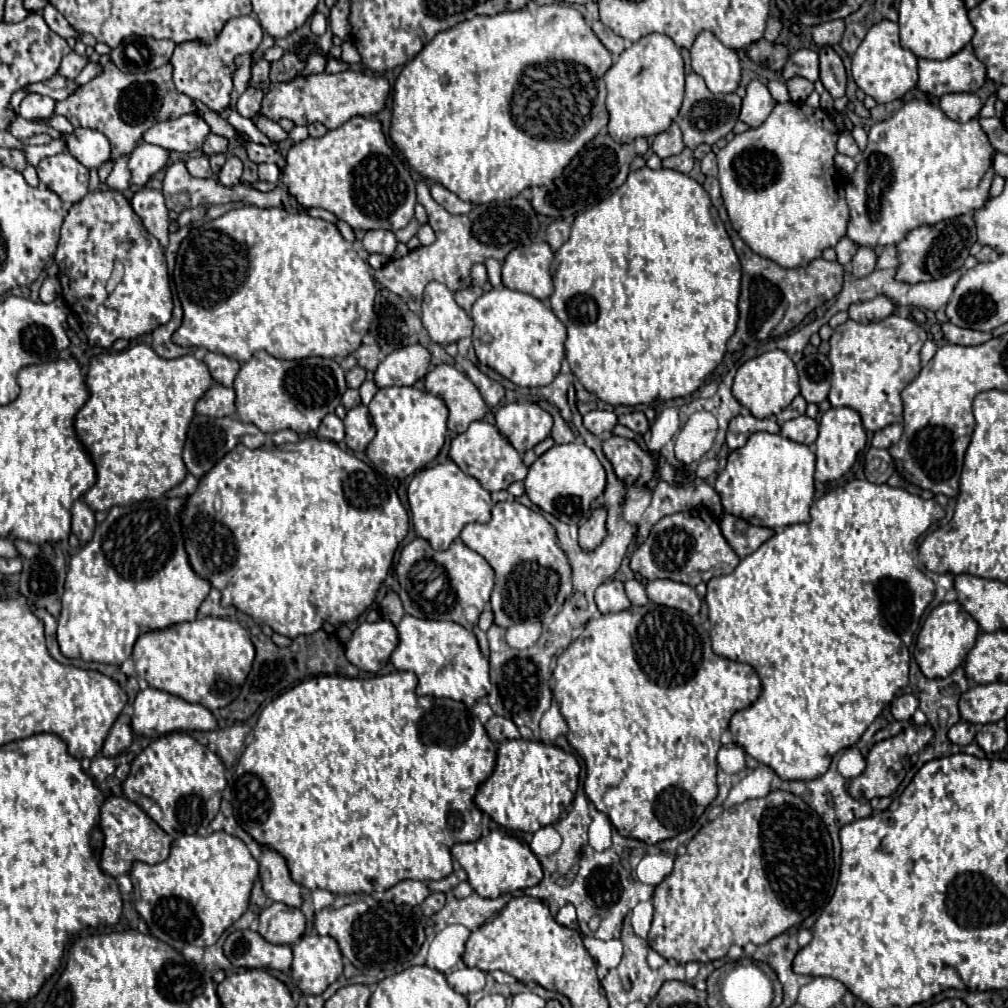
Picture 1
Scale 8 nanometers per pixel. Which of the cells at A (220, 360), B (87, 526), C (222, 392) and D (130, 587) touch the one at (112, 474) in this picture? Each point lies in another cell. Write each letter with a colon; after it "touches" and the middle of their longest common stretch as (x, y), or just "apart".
A: touches (208, 369)
B: touches (88, 505)
C: touches (200, 397)
D: touches (134, 502)

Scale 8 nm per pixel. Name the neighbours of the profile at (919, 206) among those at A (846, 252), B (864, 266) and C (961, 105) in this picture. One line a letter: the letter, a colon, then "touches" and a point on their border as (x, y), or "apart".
A: touches (851, 240)
B: touches (867, 246)
C: touches (953, 118)

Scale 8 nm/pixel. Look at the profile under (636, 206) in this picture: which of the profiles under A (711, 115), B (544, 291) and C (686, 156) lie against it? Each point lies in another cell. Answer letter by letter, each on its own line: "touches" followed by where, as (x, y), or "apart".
A: apart
B: touches (551, 277)
C: touches (676, 170)

